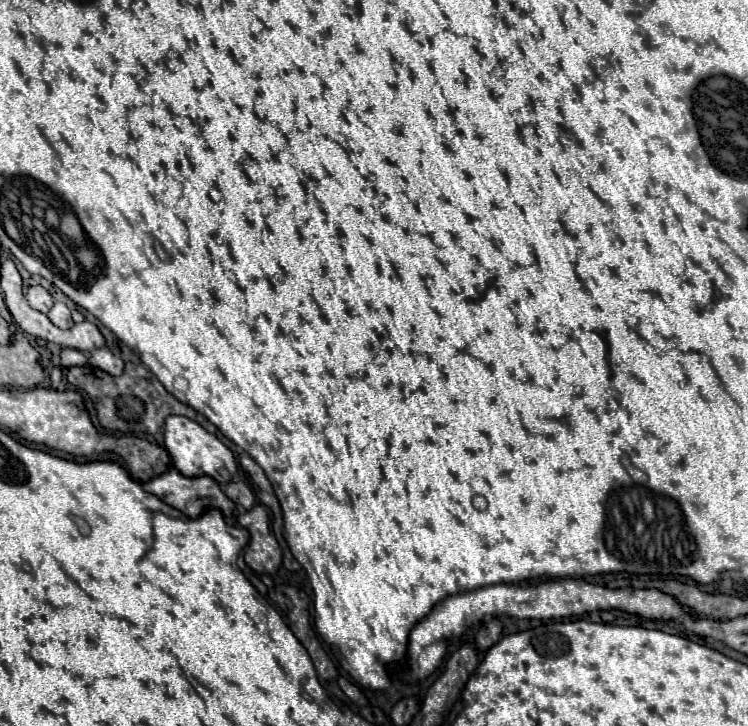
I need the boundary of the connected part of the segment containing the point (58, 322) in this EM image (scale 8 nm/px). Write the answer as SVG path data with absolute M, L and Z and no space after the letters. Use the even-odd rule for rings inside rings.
M54 302L54 306L48 312L48 318L58 328L72 328L74 320L70 316L70 308L64 302Z

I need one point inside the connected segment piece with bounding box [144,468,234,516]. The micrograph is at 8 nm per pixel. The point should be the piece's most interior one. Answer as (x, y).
(191, 496)

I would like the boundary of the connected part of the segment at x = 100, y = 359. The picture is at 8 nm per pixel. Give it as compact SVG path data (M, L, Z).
M100 348L100 350L94 350L90 354L90 364L94 368L100 368L104 372L108 372L110 376L120 376L124 372L124 360L114 356L108 348Z

